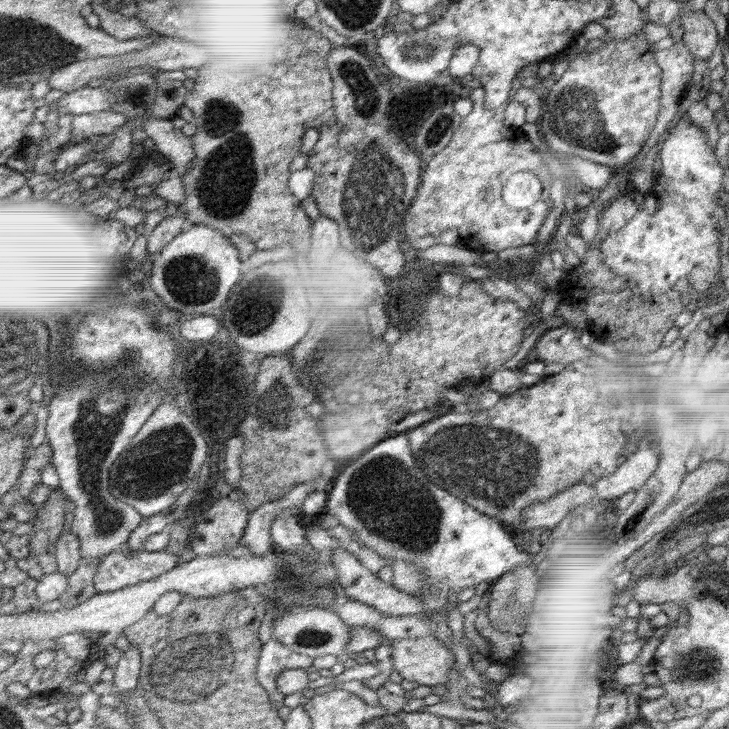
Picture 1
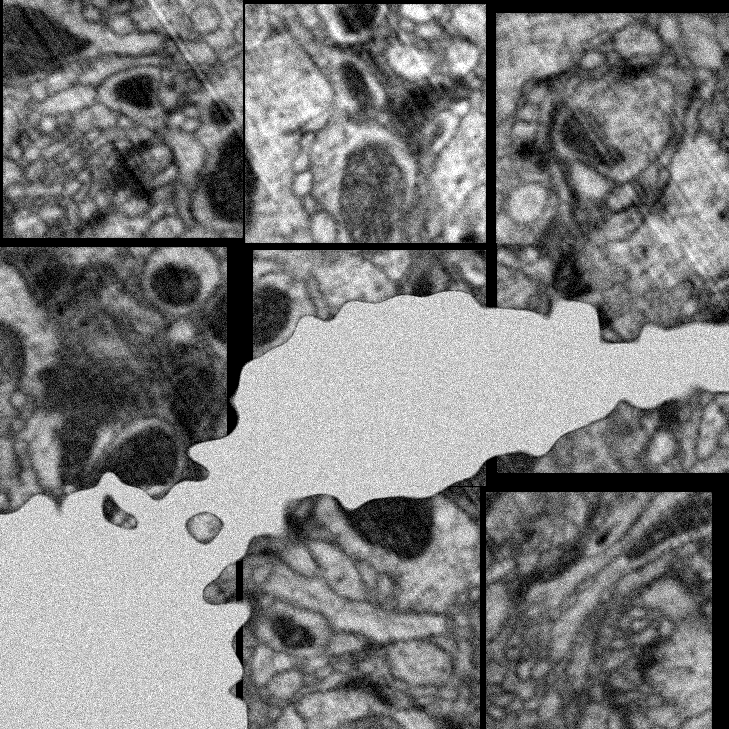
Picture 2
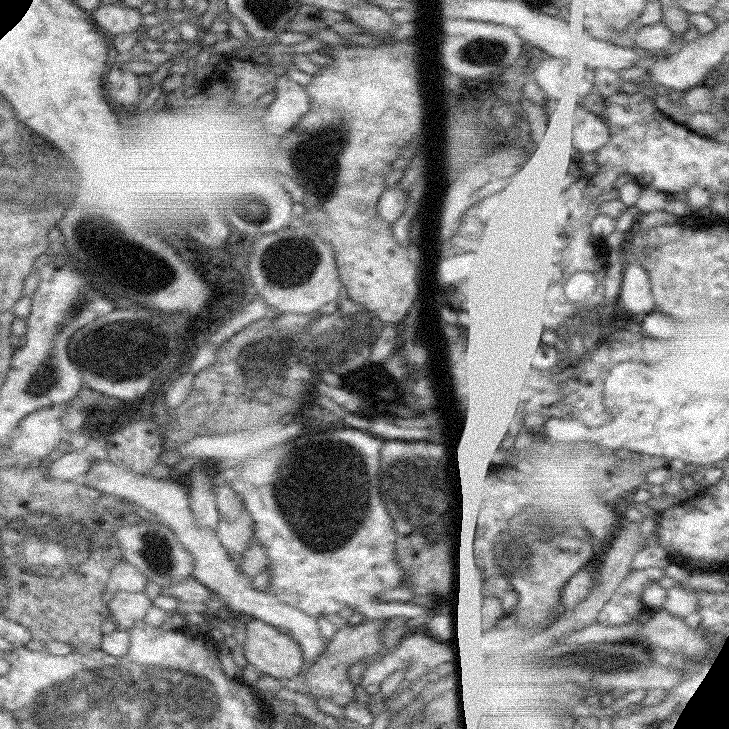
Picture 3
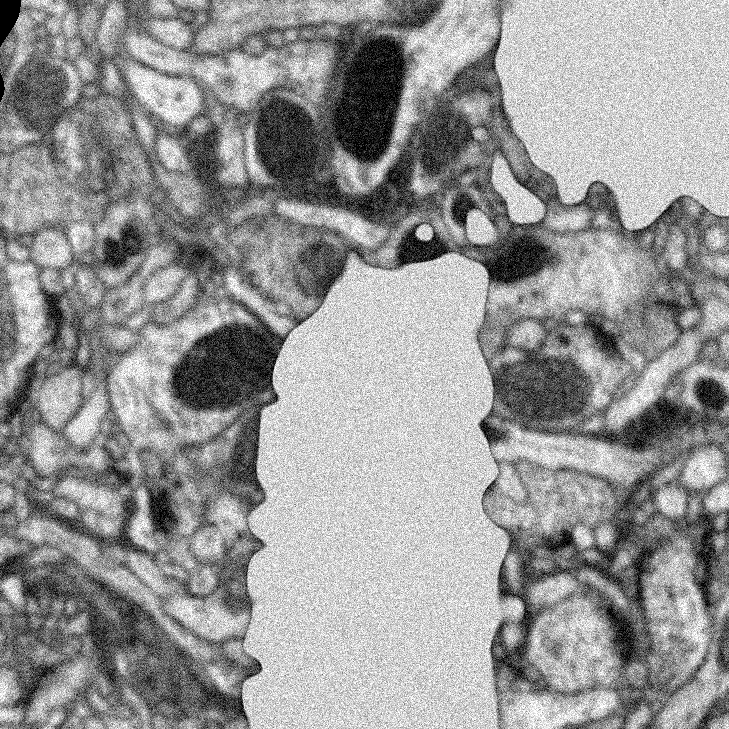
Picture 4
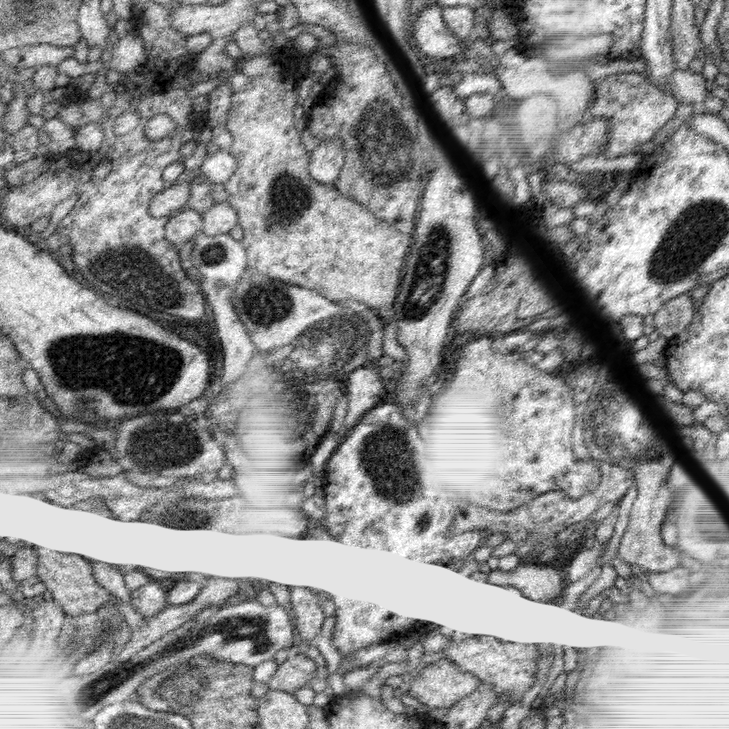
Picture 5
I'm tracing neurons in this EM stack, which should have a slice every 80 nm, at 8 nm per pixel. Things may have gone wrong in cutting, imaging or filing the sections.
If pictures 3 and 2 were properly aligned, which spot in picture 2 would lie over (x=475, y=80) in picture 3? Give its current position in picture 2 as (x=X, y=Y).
(x=365, y=44)

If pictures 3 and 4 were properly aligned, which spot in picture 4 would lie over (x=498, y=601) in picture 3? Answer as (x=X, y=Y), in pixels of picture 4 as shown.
(x=199, y=580)

